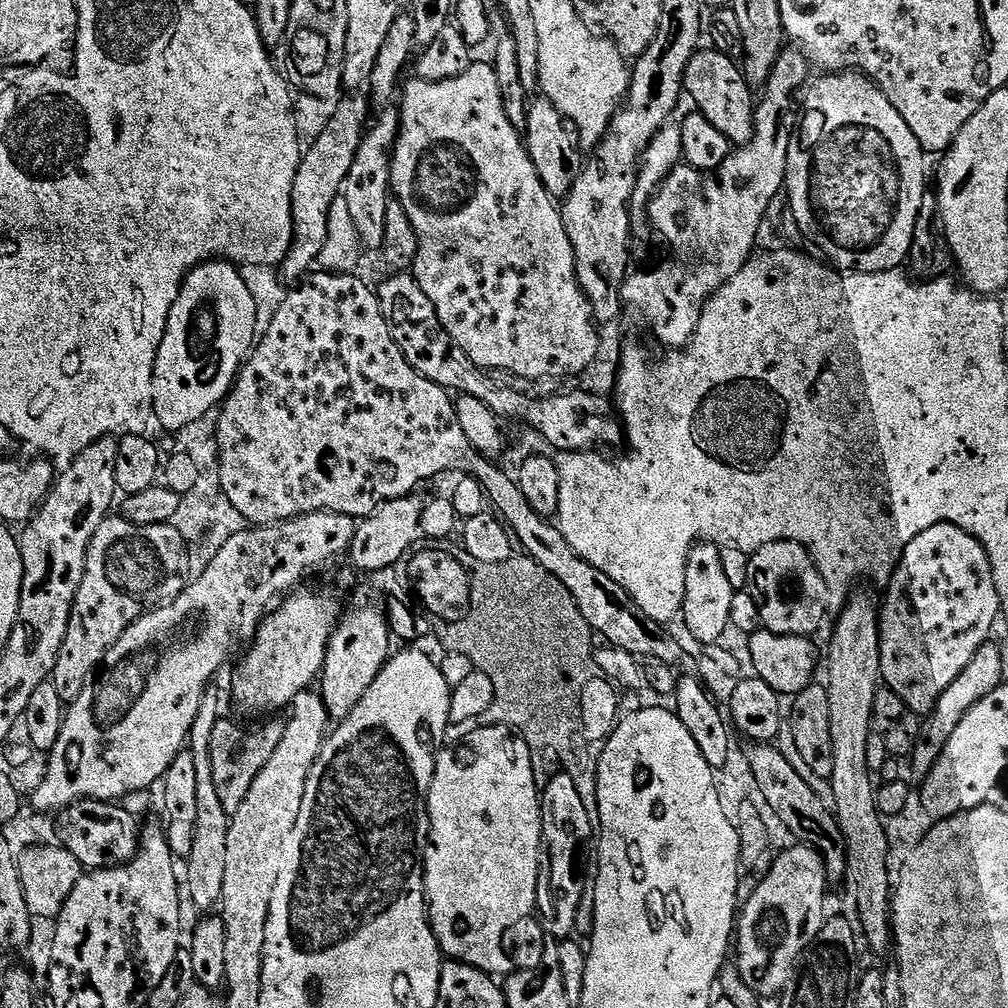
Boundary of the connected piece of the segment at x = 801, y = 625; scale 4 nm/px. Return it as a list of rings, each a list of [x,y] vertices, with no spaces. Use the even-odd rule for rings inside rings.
[[[779,540],[751,553],[747,591],[758,602],[760,622],[778,635],[811,637],[828,612],[830,593],[811,554],[793,540]]]

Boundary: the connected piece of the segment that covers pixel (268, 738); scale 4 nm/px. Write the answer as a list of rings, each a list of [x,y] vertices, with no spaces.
[[[222,718],[214,726],[214,738],[210,738],[210,762],[212,763],[212,777],[214,788],[218,790],[218,798],[222,801],[222,810],[234,813],[242,802],[246,802],[246,794],[250,792],[250,786],[254,786],[254,778],[266,766],[270,754],[278,750],[278,742],[284,737],[285,721],[280,718],[272,718],[261,728],[253,732],[247,732],[236,724],[231,724],[228,718]]]

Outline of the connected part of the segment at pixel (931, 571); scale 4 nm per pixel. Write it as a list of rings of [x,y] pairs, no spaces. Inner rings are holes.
[[[953,524],[930,526],[930,530],[922,530],[922,534],[918,534],[914,538],[914,542],[910,542],[904,548],[902,558],[896,563],[896,568],[892,572],[891,580],[887,581],[886,588],[888,588],[888,593],[885,594],[884,600],[882,596],[882,607],[880,608],[880,674],[886,687],[894,694],[898,694],[898,698],[902,698],[902,702],[906,702],[906,706],[910,706],[910,710],[914,710],[917,714],[927,714],[938,702],[942,690],[946,690],[946,686],[950,686],[950,682],[954,682],[954,678],[958,678],[958,674],[962,674],[962,670],[966,670],[970,658],[974,658],[974,654],[978,654],[980,647],[989,643],[991,636],[988,635],[991,634],[996,619],[1001,619],[1002,616],[998,590],[994,586],[994,574],[990,566],[988,551],[984,548],[984,541],[966,534],[966,530]]]

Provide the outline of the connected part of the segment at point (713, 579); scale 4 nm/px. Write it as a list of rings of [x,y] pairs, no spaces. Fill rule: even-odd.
[[[697,543],[686,562],[686,578],[682,585],[682,620],[700,646],[720,644],[724,631],[730,628],[730,602],[733,589],[722,571],[722,554],[715,544]]]

